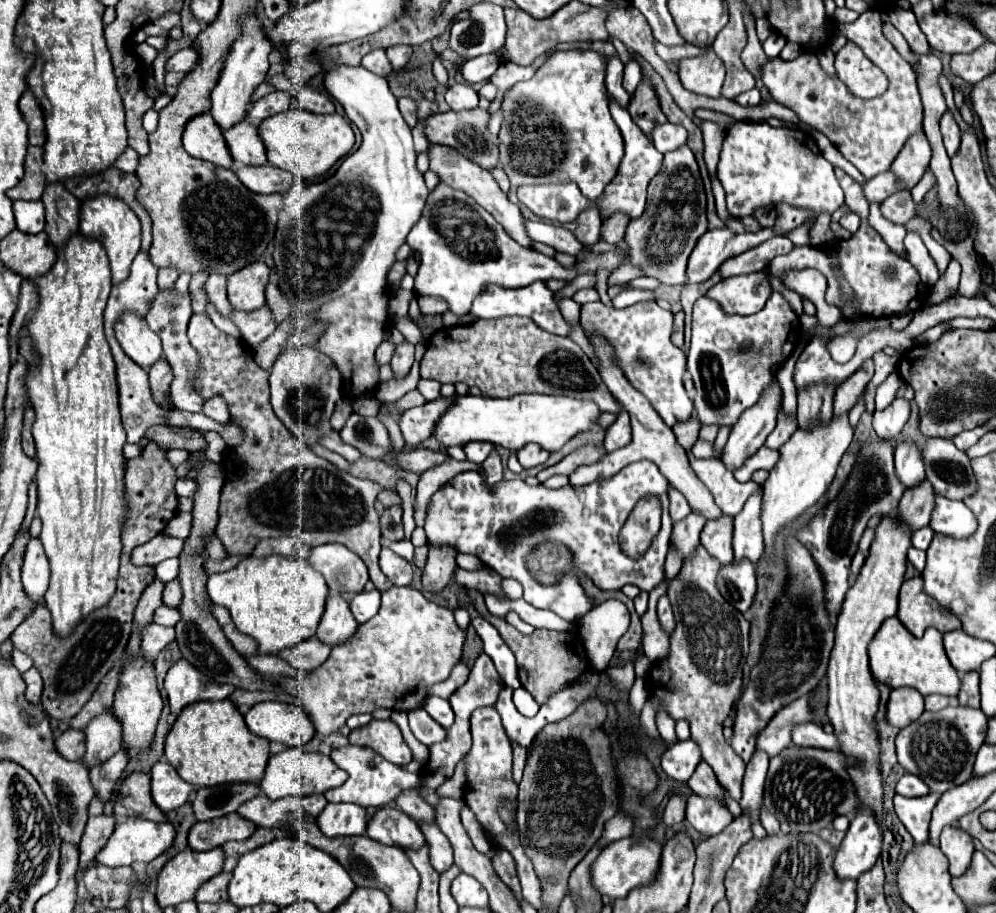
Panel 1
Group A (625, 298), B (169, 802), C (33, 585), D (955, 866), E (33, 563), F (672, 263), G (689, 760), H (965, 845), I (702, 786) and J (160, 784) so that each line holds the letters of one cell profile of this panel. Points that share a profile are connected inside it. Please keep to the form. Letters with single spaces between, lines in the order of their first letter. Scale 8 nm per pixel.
A
B J
C E
D H
F
G
I

